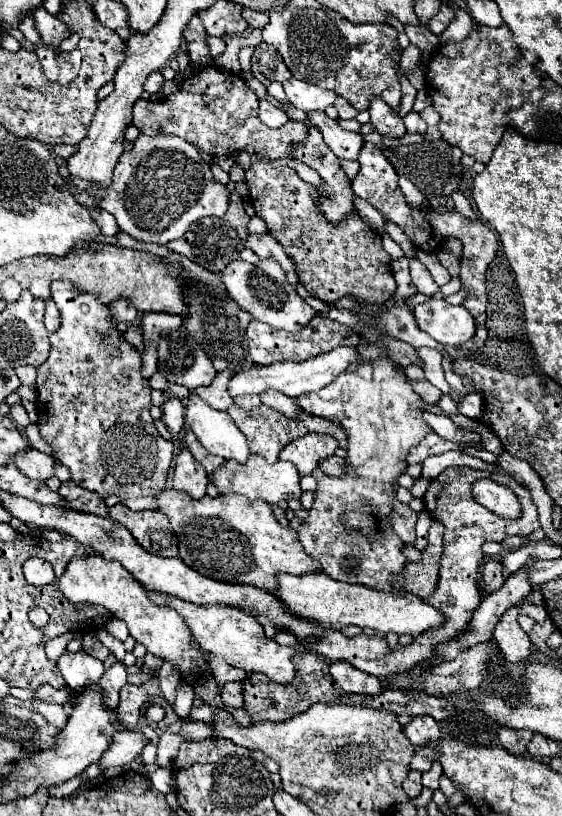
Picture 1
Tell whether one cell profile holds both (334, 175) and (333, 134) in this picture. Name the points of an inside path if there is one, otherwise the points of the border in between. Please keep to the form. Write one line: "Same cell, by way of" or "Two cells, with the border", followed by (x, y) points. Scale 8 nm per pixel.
Two cells, with the border (309, 126), (313, 126), (317, 128), (317, 131), (320, 131), (326, 146), (341, 159)

